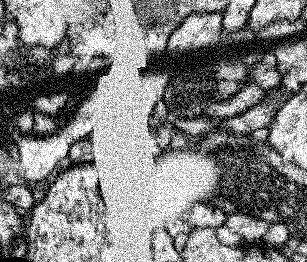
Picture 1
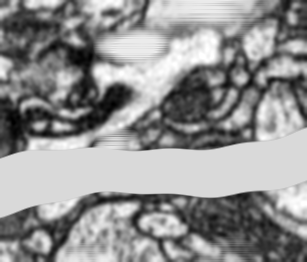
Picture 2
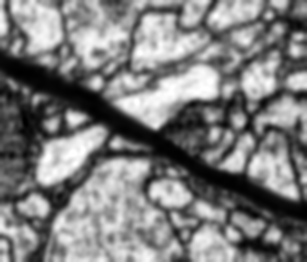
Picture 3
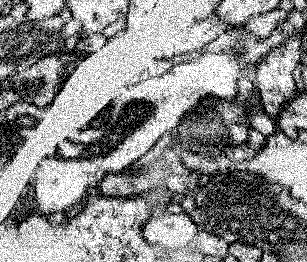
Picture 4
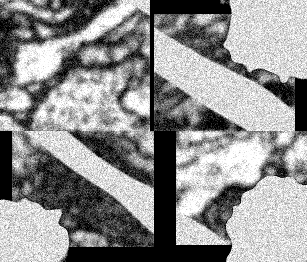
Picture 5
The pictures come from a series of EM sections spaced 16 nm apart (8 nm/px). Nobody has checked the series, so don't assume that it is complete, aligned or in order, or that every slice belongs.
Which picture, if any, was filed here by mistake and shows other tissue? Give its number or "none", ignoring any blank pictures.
none

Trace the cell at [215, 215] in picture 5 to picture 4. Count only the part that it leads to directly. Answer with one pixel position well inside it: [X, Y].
[220, 122]

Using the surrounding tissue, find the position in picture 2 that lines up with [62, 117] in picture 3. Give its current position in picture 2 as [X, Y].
[47, 123]

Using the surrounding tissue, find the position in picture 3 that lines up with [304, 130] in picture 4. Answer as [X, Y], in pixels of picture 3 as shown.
[275, 130]

